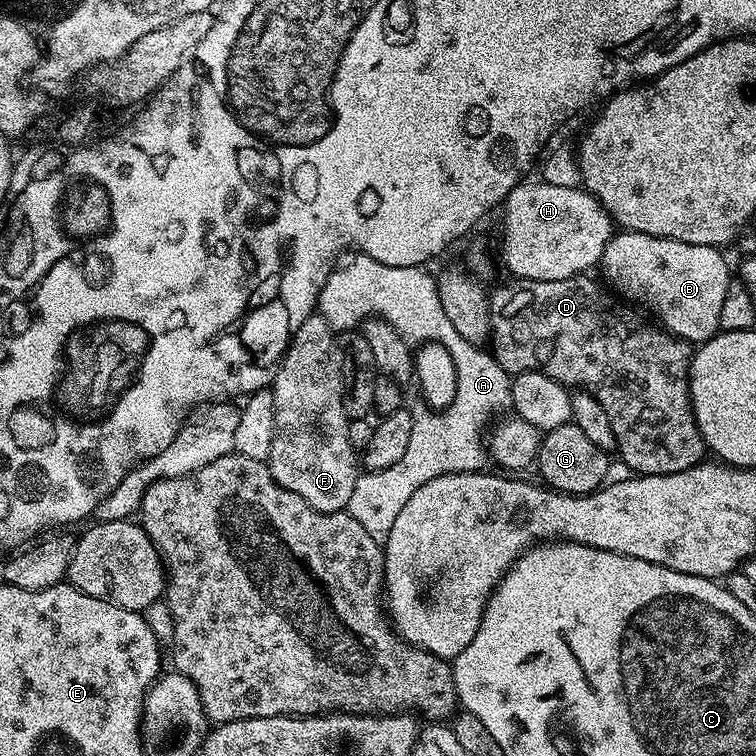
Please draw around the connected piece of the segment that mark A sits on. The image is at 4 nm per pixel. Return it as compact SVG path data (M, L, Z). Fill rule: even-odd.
M356 254L345 268L337 267L328 275L318 297L318 314L326 318L337 333L343 334L353 327L352 316L379 318L394 326L410 346L425 342L446 346L450 358L454 358L454 370L458 370L458 390L454 390L454 402L450 402L448 408L433 410L420 402L417 408L411 409L414 430L406 445L406 454L402 454L394 466L386 466L386 470L357 475L346 510L358 518L370 538L381 542L387 540L398 510L404 509L410 497L426 486L426 482L434 482L434 478L446 474L479 472L485 467L486 429L493 417L512 404L513 377L494 359L491 351L466 342L466 338L454 330L454 322L450 322L446 310L442 310L436 276L428 270L419 264L386 266L372 256Z

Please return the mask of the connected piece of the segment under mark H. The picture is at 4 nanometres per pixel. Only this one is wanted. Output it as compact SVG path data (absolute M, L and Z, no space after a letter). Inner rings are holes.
M521 182L504 199L504 229L500 232L500 256L504 264L521 280L557 280L587 273L596 268L606 246L614 235L612 215L604 209L596 197L583 187L550 186L543 182Z

